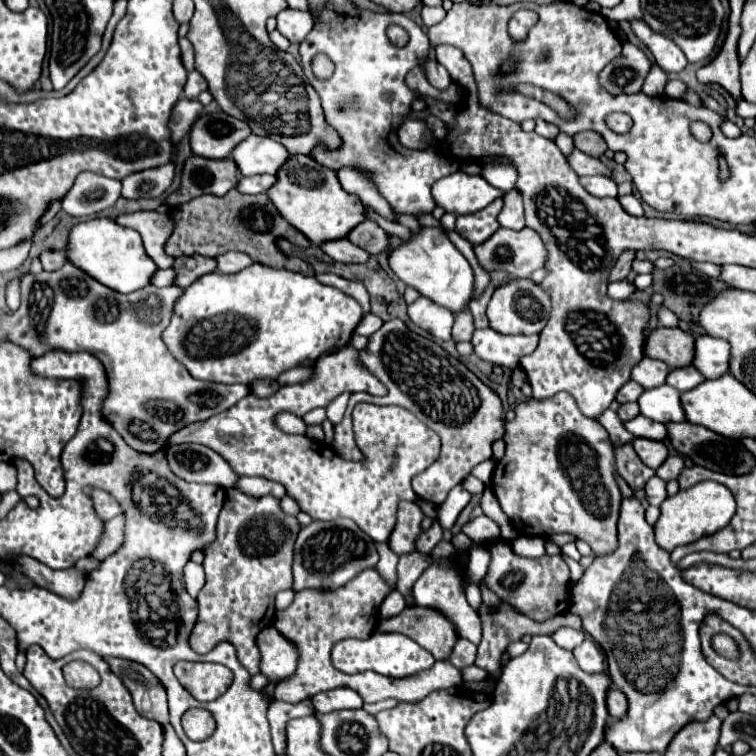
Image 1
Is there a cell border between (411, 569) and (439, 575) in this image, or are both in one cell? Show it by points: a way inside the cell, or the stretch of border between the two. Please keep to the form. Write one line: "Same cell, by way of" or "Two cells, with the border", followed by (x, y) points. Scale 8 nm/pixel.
Two cells, with the border (415, 605), (416, 602), (411, 595), (412, 588), (418, 578), (433, 563)

